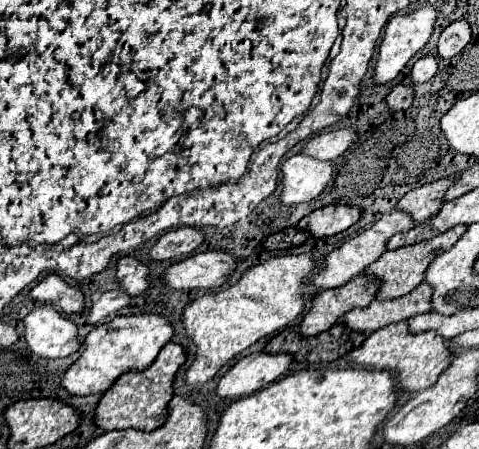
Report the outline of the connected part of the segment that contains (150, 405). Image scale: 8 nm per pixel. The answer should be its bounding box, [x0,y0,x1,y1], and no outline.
[93,343,185,431]

